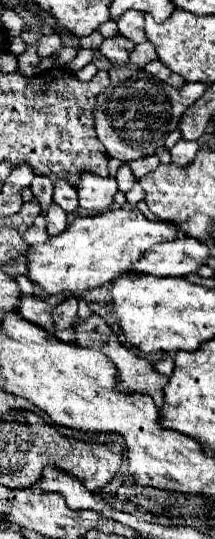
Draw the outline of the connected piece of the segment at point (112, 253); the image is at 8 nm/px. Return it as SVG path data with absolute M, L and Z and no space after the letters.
M110 208L98 216L86 216L86 218L76 216L74 222L62 234L48 238L48 242L44 242L44 244L28 246L26 278L30 282L38 284L46 294L62 294L62 292L78 294L78 292L92 290L98 286L106 286L112 280L116 280L120 276L120 272L124 272L124 268L128 268L128 264L132 264L132 260L138 260L148 248L152 248L154 244L160 244L160 242L174 240L176 234L178 234L178 228L174 224L150 222L136 208Z

